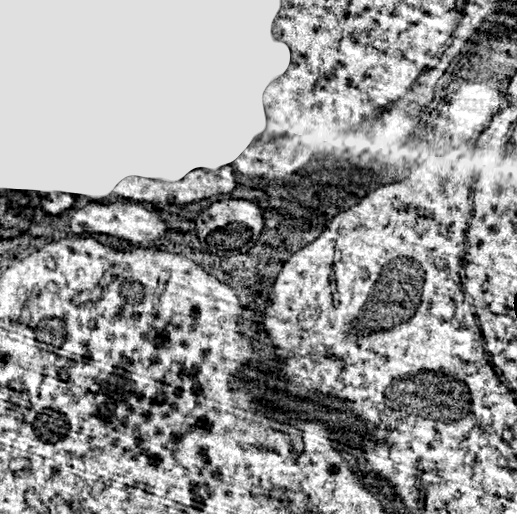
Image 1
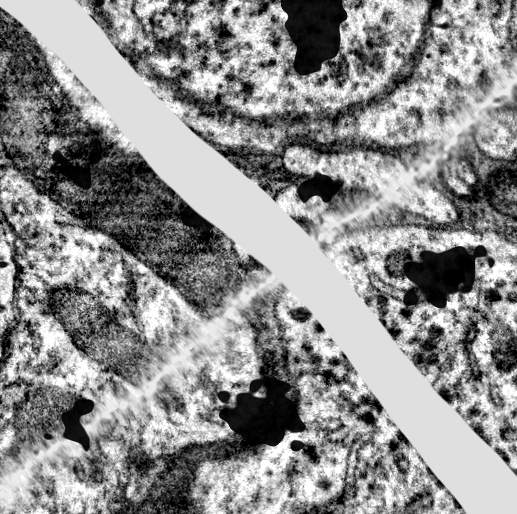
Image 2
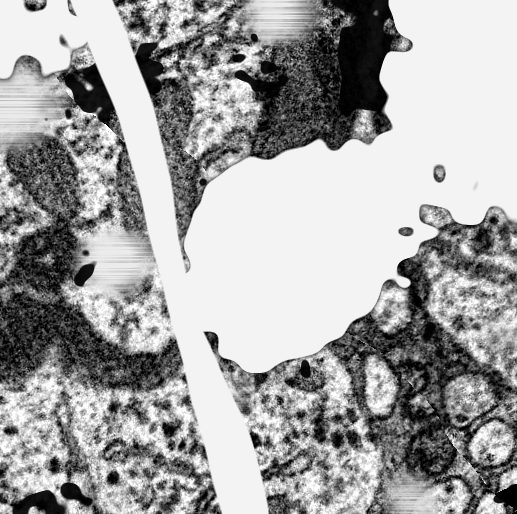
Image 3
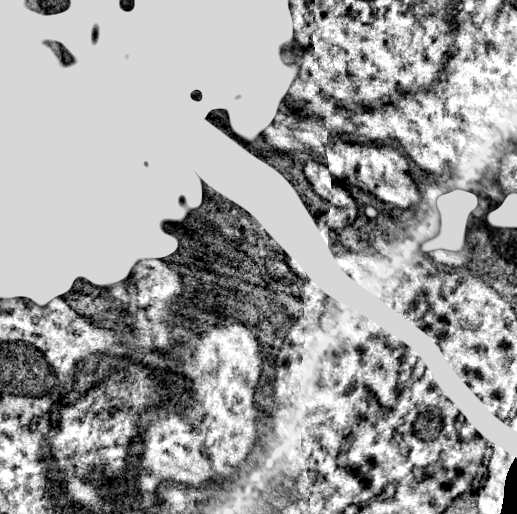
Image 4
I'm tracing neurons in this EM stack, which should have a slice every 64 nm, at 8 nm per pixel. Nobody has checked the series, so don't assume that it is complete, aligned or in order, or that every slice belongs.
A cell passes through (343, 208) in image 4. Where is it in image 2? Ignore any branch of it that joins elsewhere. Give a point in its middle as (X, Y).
(303, 212)

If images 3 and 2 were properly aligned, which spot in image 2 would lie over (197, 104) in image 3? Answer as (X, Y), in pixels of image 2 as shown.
(75, 281)

